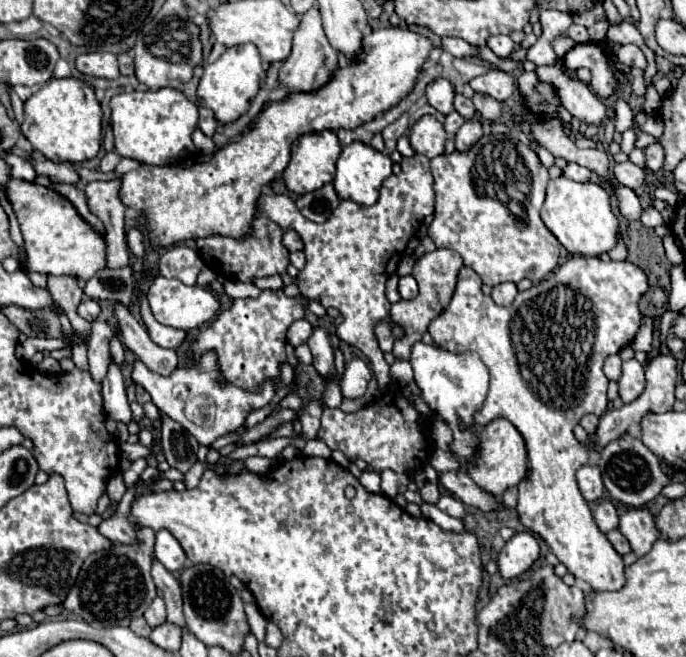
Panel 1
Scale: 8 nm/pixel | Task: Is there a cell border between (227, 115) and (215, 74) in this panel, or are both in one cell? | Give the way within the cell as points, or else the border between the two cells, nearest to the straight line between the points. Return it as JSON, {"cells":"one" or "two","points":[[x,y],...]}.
{"cells":"one","points":[[227,114]]}

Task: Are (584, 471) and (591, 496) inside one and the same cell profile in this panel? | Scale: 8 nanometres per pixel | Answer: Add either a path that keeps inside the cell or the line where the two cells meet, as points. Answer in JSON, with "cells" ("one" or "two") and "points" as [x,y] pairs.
{"cells":"one","points":[[597,482],[595,495]]}

